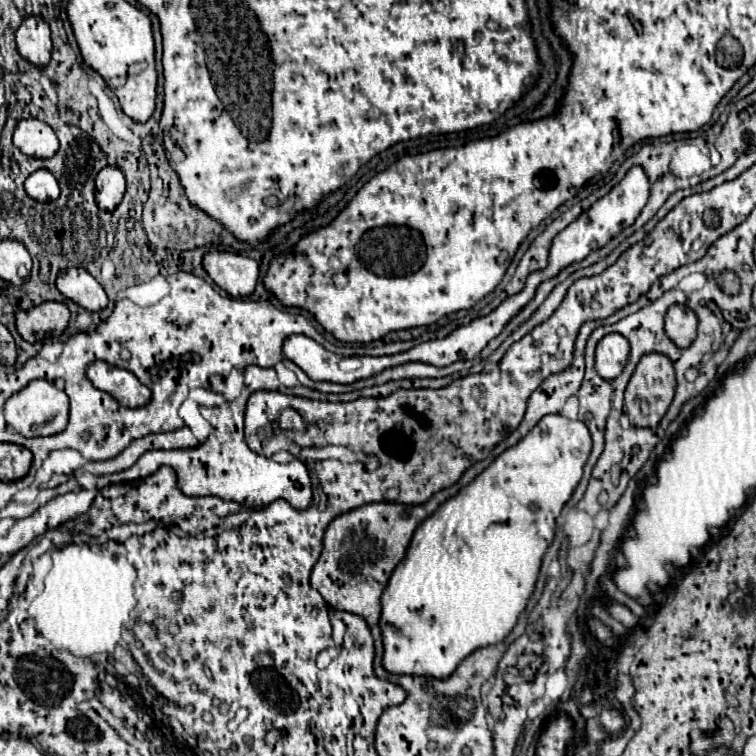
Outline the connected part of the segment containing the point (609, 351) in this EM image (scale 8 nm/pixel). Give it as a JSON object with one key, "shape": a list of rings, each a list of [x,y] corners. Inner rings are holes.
{"shape":[[[606,334],[596,346],[596,372],[604,380],[614,380],[626,366],[630,344],[622,334]]]}

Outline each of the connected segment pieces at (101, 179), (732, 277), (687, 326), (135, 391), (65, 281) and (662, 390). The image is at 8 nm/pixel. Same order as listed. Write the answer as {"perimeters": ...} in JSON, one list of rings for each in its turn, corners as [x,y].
{"perimeters":[[[[106,166],[104,170],[98,172],[96,176],[96,204],[102,210],[114,210],[124,196],[126,190],[126,182],[124,182],[124,174],[118,168]]],[[[728,270],[722,272],[720,274],[720,290],[724,294],[730,294],[730,296],[738,294],[740,292],[740,280],[738,280],[738,276],[734,272],[728,272]]],[[[682,304],[670,306],[664,318],[664,324],[666,324],[666,336],[678,348],[688,348],[694,342],[698,318],[688,306],[682,306]]],[[[92,362],[88,366],[88,380],[102,392],[108,392],[120,406],[142,408],[150,402],[150,390],[128,370],[108,362]]],[[[82,268],[62,270],[56,278],[56,288],[66,298],[70,298],[72,302],[76,302],[78,306],[90,312],[102,310],[108,304],[108,296],[102,284]]],[[[644,354],[642,360],[638,362],[628,386],[626,386],[626,392],[624,392],[624,412],[630,418],[630,426],[636,426],[636,428],[650,428],[652,426],[650,418],[644,418],[640,414],[640,400],[646,400],[652,414],[662,418],[674,398],[674,388],[676,388],[676,376],[674,376],[672,362],[664,354]]]]}

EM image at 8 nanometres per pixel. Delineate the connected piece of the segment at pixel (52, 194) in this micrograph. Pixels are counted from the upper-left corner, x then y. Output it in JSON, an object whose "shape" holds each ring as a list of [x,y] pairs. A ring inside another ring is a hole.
{"shape":[[[36,170],[34,174],[30,174],[24,182],[24,190],[36,202],[50,202],[56,200],[60,194],[58,182],[48,170]]]}

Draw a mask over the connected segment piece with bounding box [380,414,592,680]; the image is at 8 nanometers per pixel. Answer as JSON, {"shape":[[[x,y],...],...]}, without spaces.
{"shape":[[[560,414],[544,416],[516,446],[502,452],[480,476],[476,476],[474,482],[470,482],[456,496],[446,500],[432,516],[428,516],[428,520],[424,520],[416,528],[414,538],[412,538],[410,548],[408,548],[408,554],[394,568],[394,572],[388,580],[388,588],[384,588],[384,596],[382,596],[382,616],[380,616],[380,630],[382,630],[382,640],[384,640],[382,666],[388,672],[392,672],[392,674],[412,674],[412,676],[430,676],[430,678],[446,680],[468,654],[472,654],[478,648],[498,644],[500,640],[504,640],[508,636],[508,632],[514,628],[518,616],[524,612],[528,598],[534,592],[534,584],[536,584],[536,578],[538,578],[542,556],[554,540],[554,522],[556,522],[558,514],[562,512],[562,506],[570,500],[574,488],[578,486],[578,482],[582,478],[582,468],[588,460],[590,448],[592,448],[592,438],[590,438],[590,432],[588,432],[584,422],[568,420]]]}

